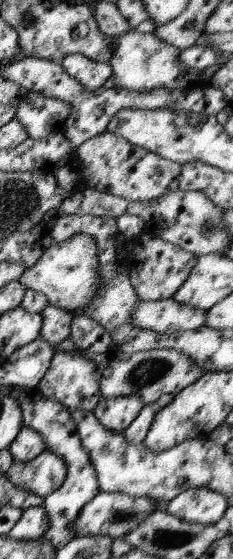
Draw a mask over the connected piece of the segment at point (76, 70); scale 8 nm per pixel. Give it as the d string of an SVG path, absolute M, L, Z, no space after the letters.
M81 54L66 56L60 65L70 78L74 78L83 88L89 90L102 87L111 76L111 68L107 62L94 62Z

